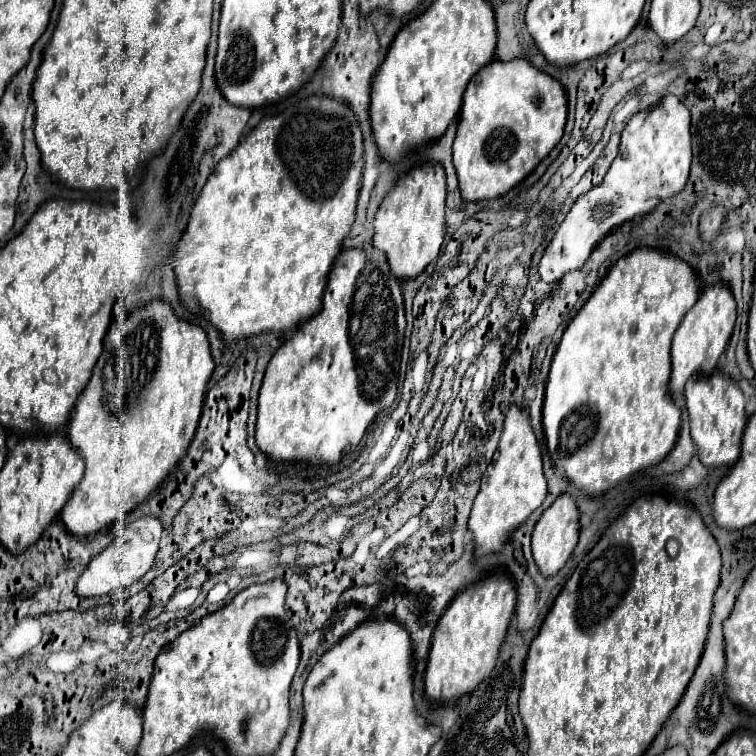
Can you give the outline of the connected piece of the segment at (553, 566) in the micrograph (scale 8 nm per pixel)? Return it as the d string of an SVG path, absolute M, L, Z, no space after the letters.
M561 494L551 504L551 508L543 512L543 516L535 524L535 530L531 536L533 558L535 558L535 564L543 576L553 576L565 566L573 548L577 546L577 538L579 538L579 510L577 510L575 498L571 494Z

